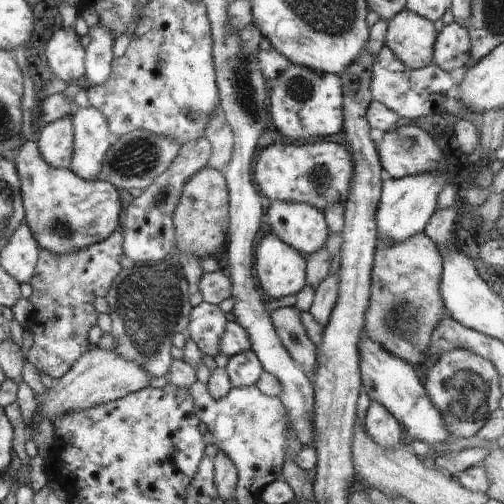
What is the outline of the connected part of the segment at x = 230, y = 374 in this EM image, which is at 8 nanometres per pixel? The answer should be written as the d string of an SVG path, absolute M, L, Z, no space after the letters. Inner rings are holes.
M250 350L229 357L223 370L231 387L254 386L261 372L264 372L255 354Z

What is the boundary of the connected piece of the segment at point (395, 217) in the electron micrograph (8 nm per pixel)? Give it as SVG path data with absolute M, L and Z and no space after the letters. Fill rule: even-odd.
M445 171L399 179L383 177L375 216L376 240L393 245L412 235L423 233L431 214L435 211L436 197L447 182Z

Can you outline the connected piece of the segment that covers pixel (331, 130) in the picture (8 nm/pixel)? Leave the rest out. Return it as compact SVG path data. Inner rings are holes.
M290 64L277 79L268 83L267 113L270 124L285 138L305 140L327 138L343 127L343 102L341 84L337 75L320 74L310 69Z

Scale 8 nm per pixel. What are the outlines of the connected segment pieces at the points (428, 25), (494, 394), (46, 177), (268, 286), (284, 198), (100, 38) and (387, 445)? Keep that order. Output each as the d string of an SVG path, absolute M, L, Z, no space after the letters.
M404 9L387 21L384 45L405 67L421 69L432 64L436 32L431 22Z
M453 347L445 353L441 353L437 362L427 369L422 369L420 374L426 396L442 416L447 433L453 437L468 438L475 435L477 430L485 424L487 418L498 408L498 399L499 396L502 396L498 386L499 374L489 360L479 357L463 347Z
M35 138L19 148L14 164L22 183L25 223L40 249L65 257L108 240L120 228L123 207L113 184L104 180L85 181L70 169L50 166L40 154Z
M273 234L256 241L254 259L257 284L269 298L295 295L304 288L305 259Z
M333 142L305 146L271 144L255 156L253 183L258 193L272 201L304 203L322 212L332 203L343 203L344 206L353 170L350 152Z
M100 22L91 27L91 41L86 49L86 78L89 88L107 84L115 59L115 38Z
M371 401L362 428L367 437L382 450L393 449L400 444L399 424L378 403Z

